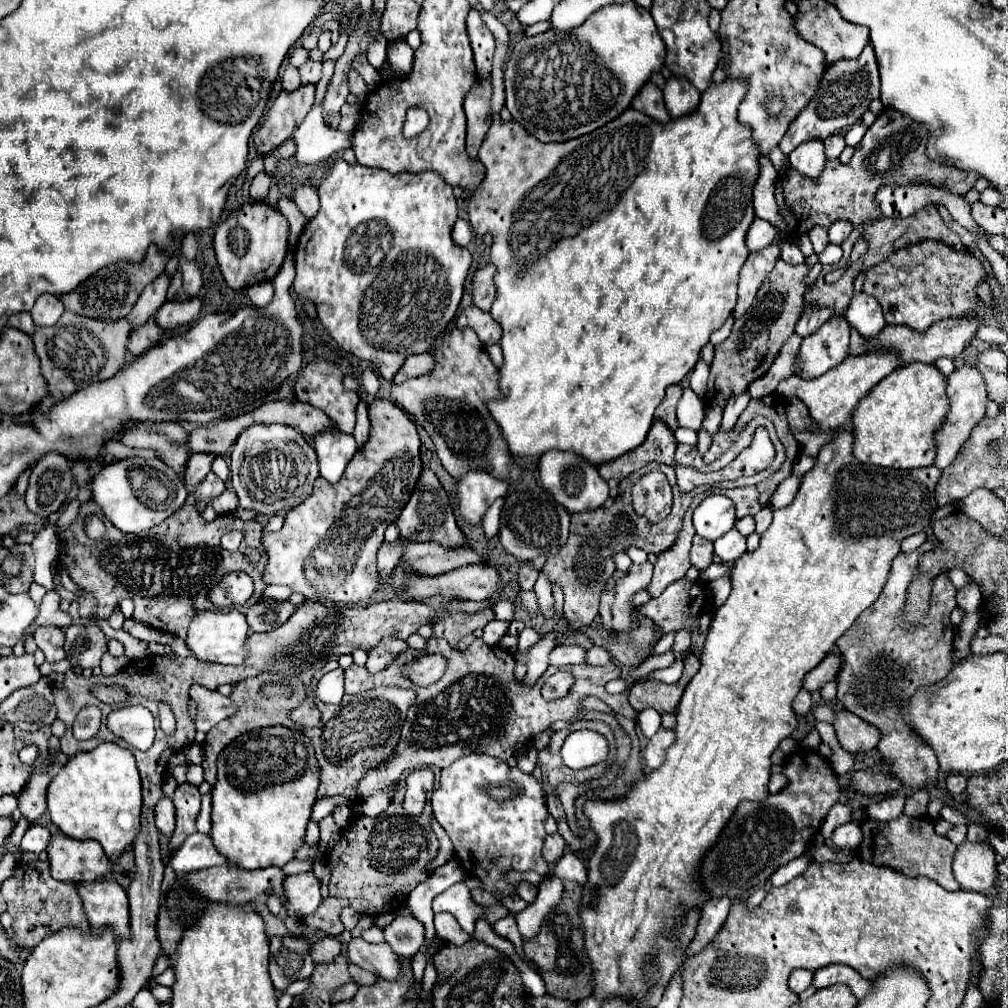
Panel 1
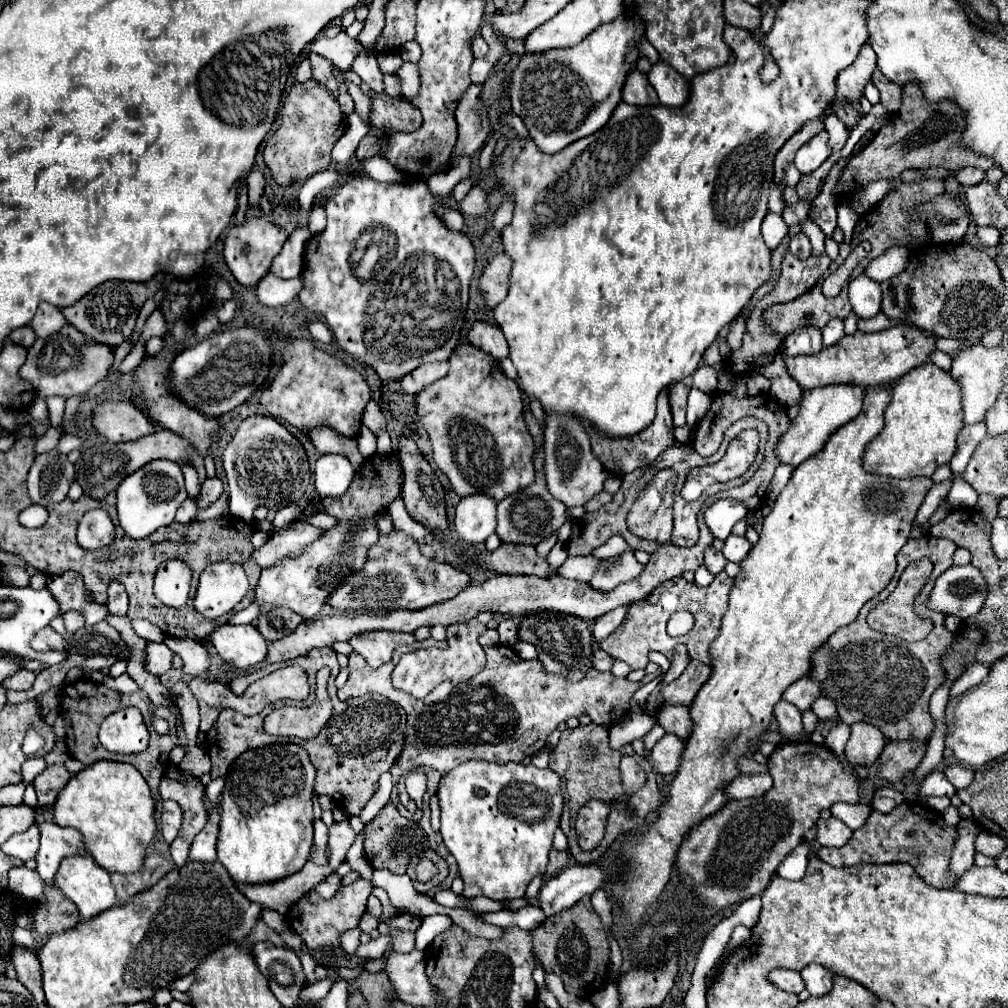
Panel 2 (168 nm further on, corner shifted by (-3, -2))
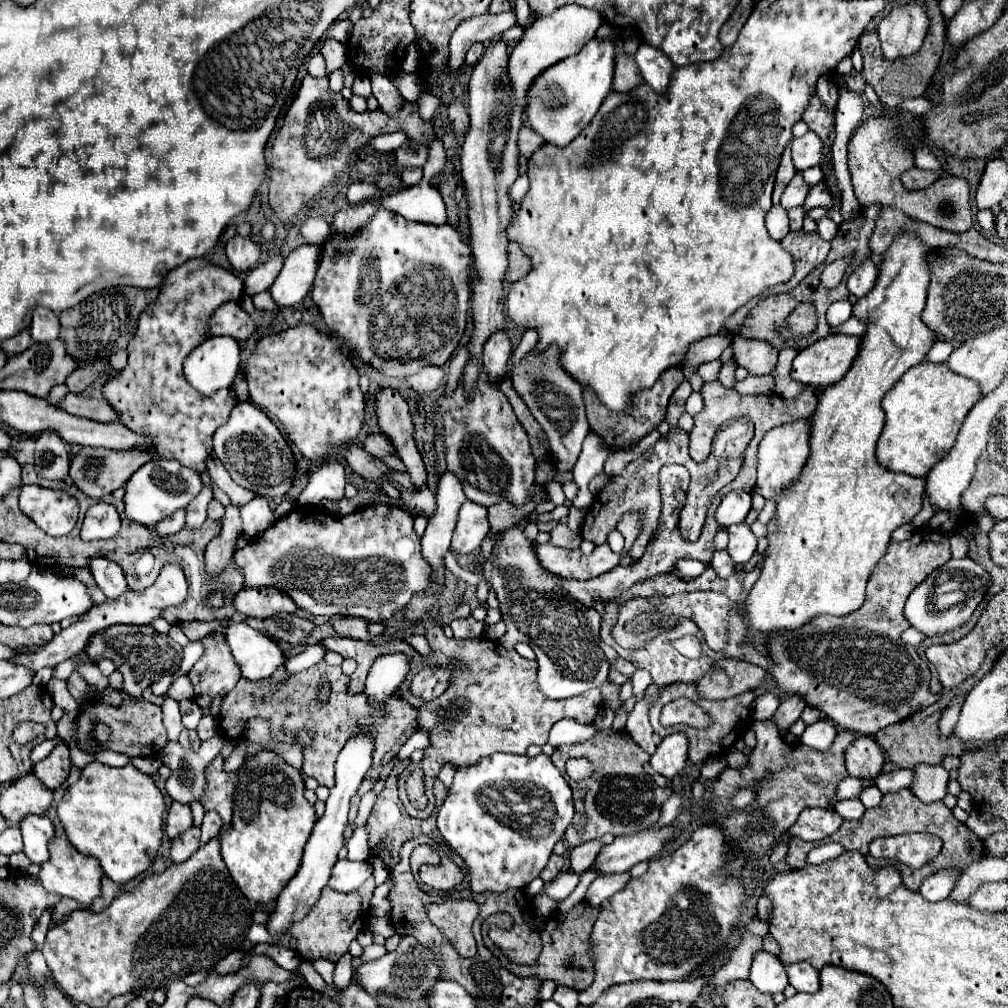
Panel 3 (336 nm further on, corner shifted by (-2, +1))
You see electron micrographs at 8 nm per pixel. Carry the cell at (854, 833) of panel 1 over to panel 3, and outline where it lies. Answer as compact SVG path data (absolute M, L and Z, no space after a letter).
M805 809L791 827L791 835L803 841L823 841L831 837L843 823L843 817L829 809Z

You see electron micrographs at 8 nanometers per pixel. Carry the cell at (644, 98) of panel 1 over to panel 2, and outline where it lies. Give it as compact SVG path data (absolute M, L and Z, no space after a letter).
M640 70L628 72L628 78L622 88L622 100L632 104L632 106L648 106L648 104L658 104L658 96L654 88L650 86L646 74Z

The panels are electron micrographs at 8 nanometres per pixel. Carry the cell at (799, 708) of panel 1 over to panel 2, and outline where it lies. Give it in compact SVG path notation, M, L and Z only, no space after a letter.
M780 700L774 708L774 720L778 722L778 730L784 738L788 740L798 740L804 738L804 730L802 730L802 714L798 712L798 708L794 708L792 704Z

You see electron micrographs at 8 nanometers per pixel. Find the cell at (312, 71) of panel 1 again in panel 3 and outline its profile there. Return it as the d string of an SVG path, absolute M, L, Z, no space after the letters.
M325 39L319 47L319 53L325 57L325 63L327 63L327 77L341 69L345 63L347 63L347 47L335 39Z

